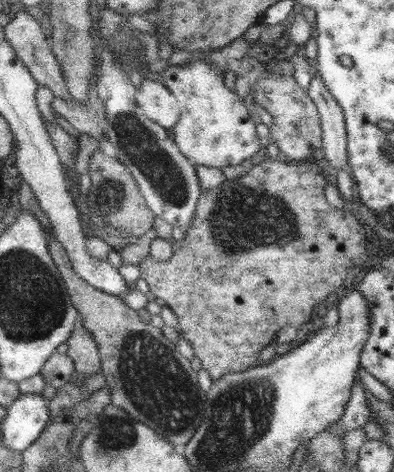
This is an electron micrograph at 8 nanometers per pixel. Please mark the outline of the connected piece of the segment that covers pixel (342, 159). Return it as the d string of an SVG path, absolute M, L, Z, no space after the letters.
M310 61L309 64L317 70L309 83L307 94L315 103L319 113L322 130L321 148L326 154L326 161L334 169L344 169L344 167L349 167L344 113L338 101L326 89L316 61Z

